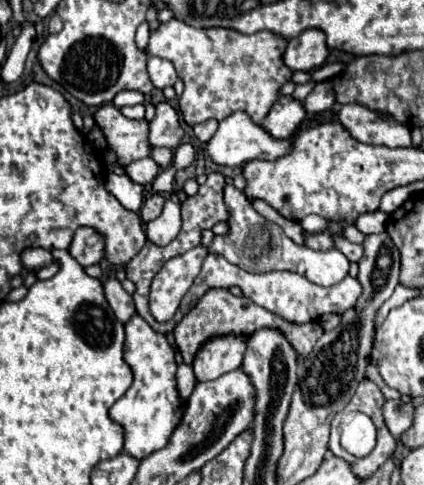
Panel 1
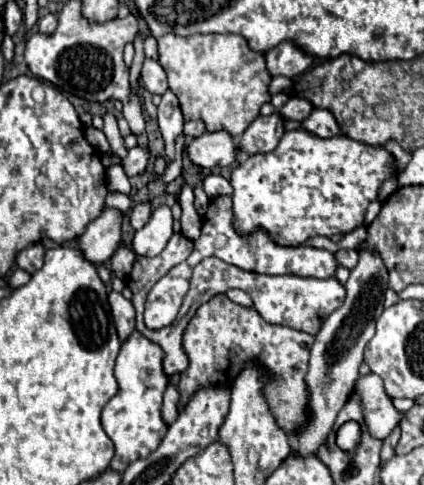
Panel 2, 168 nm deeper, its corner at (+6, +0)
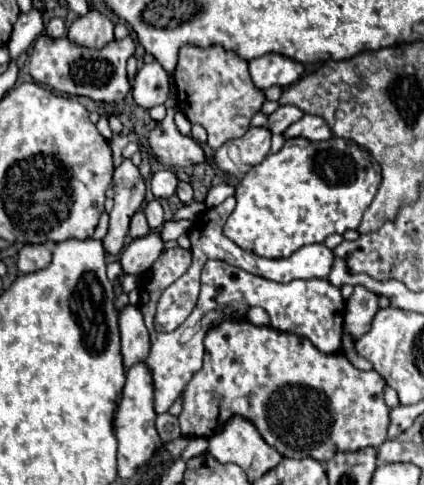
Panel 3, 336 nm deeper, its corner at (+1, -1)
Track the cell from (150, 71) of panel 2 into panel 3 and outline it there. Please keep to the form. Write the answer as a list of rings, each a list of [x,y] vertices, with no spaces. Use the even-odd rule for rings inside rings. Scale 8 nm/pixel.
[[[159,63],[143,65],[133,81],[133,101],[143,107],[151,109],[155,105],[163,105],[169,97],[169,77]]]

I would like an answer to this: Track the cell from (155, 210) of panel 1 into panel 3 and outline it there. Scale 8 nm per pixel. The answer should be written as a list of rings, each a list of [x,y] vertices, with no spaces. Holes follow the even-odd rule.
[[[137,211],[137,213],[133,215],[133,219],[131,219],[129,235],[131,235],[133,239],[137,239],[137,237],[145,237],[149,231],[151,231],[151,229],[149,229],[149,225],[147,225],[147,219],[145,219],[143,211]]]

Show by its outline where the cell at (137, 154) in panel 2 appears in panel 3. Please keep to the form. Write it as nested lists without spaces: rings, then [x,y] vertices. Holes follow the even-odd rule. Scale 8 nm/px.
[[[125,159],[113,173],[113,211],[109,219],[109,231],[103,239],[105,251],[115,255],[123,247],[123,239],[129,231],[131,217],[141,209],[145,201],[145,179],[139,169]]]

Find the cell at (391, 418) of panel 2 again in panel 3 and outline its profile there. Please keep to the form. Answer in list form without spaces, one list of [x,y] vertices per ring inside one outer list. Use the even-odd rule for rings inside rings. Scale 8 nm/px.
[[[233,319],[233,321],[225,321],[217,327],[213,327],[207,337],[205,337],[205,361],[199,373],[193,375],[193,379],[187,383],[185,393],[183,393],[183,413],[179,415],[179,425],[181,425],[181,435],[183,437],[213,437],[215,433],[219,433],[223,429],[223,425],[239,415],[247,421],[251,421],[259,435],[273,447],[277,449],[283,457],[287,459],[303,459],[303,457],[313,457],[315,461],[323,463],[323,461],[331,461],[331,457],[335,457],[335,453],[343,451],[343,453],[353,453],[365,447],[379,447],[385,439],[387,439],[387,427],[389,427],[389,407],[383,401],[383,389],[385,389],[385,379],[377,373],[377,371],[361,371],[357,367],[353,367],[349,363],[349,359],[343,353],[335,353],[335,355],[325,355],[319,349],[315,349],[315,345],[311,345],[311,341],[307,341],[305,337],[293,335],[293,333],[283,333],[277,331],[273,327],[255,327],[251,325],[247,319]]]

